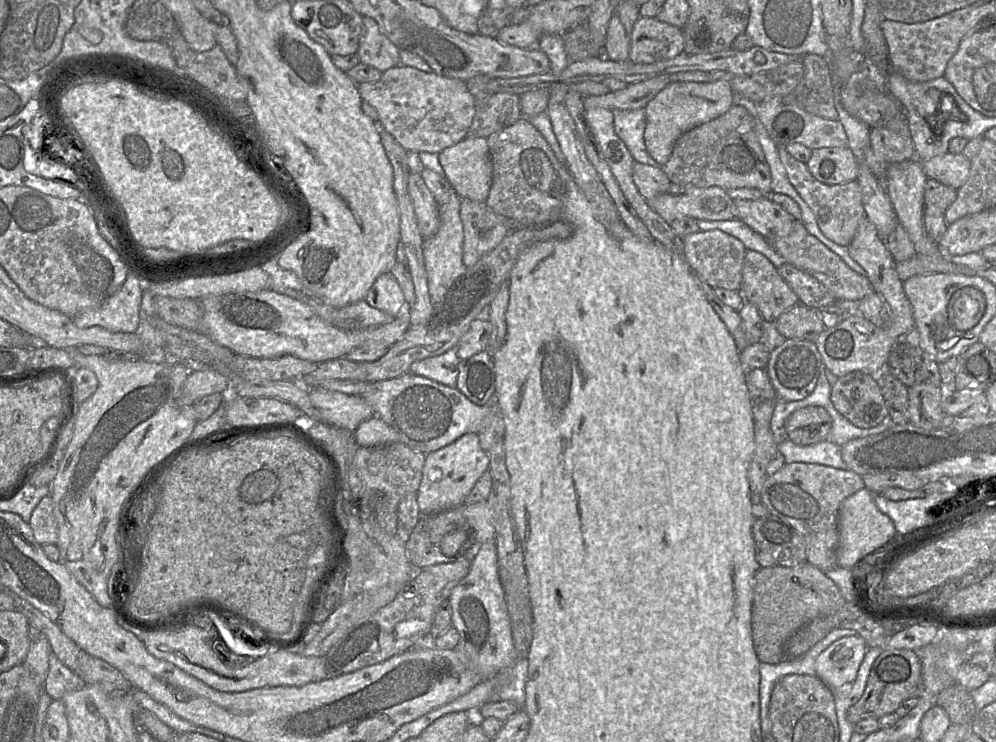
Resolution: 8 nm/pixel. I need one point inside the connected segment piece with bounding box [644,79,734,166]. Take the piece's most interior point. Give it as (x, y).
(680, 106)

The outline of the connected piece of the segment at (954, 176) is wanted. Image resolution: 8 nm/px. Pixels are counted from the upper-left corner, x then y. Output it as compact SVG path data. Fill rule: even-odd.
M947 152L929 159L922 166L928 178L958 189L968 179L971 160L963 154Z

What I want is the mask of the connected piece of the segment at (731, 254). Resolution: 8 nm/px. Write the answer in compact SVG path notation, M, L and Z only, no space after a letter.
M699 230L683 239L684 260L691 270L712 288L741 291L742 267L747 249L743 243L721 230Z

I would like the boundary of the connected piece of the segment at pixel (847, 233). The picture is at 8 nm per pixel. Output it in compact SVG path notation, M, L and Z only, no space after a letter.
M777 145L777 150L790 183L814 213L821 232L836 244L848 247L859 225L867 218L858 182L851 181L837 185L822 183L812 176L805 163L792 157L785 146Z

